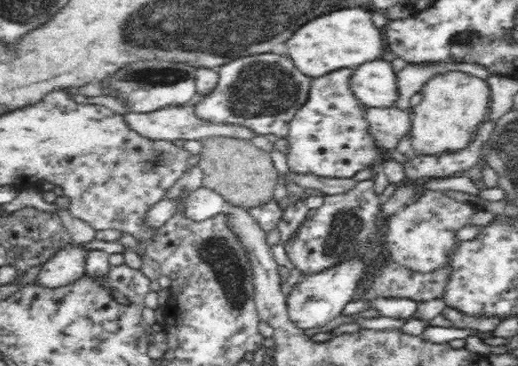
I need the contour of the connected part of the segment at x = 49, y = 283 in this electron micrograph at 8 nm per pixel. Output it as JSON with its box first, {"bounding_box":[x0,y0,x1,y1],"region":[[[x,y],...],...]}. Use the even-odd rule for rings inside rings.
{"bounding_box":[36,242,87,290],"region":[[[72,242],[62,247],[58,253],[50,253],[36,277],[36,286],[48,290],[75,283],[86,273],[84,265],[87,253]]]}

